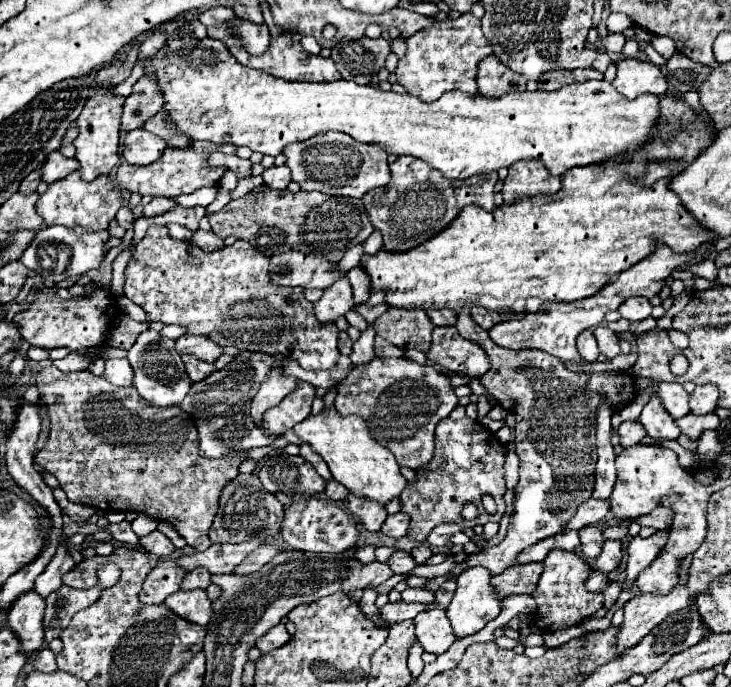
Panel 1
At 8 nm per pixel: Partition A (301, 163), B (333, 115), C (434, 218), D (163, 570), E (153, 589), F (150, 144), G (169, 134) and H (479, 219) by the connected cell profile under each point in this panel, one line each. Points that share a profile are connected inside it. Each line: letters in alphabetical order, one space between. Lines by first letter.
A
B
C
D E
F
G
H

